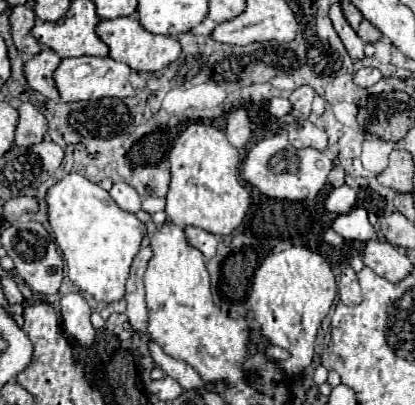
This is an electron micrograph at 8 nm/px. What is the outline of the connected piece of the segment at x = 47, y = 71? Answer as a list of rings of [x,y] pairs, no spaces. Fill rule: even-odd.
[[[43,48],[37,56],[27,60],[23,66],[27,84],[35,92],[41,92],[47,98],[57,98],[57,90],[53,84],[53,70],[57,68],[59,62],[61,62],[61,58],[53,50]]]

